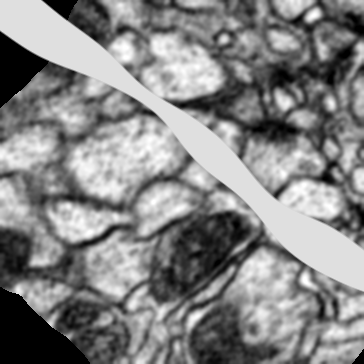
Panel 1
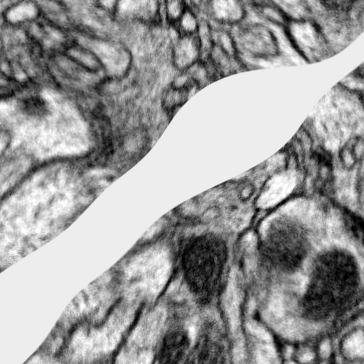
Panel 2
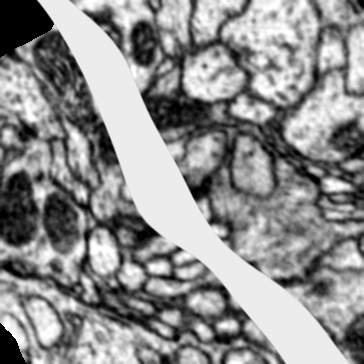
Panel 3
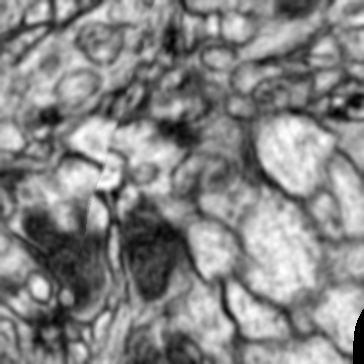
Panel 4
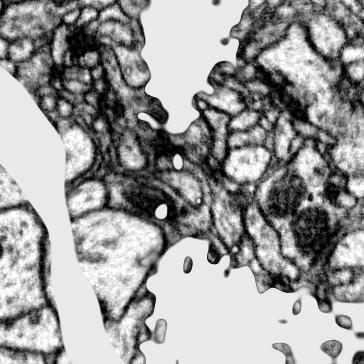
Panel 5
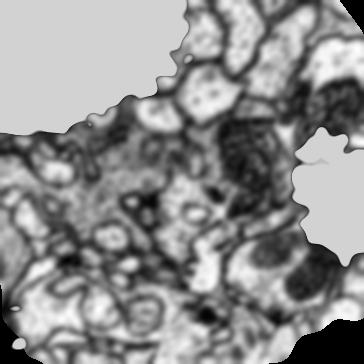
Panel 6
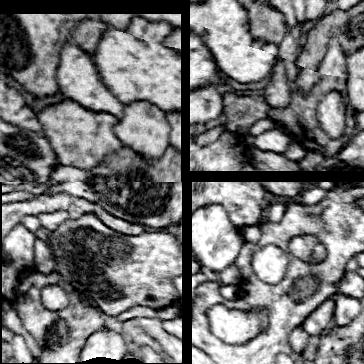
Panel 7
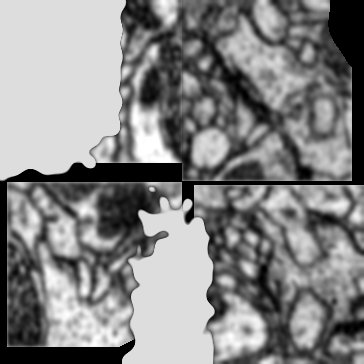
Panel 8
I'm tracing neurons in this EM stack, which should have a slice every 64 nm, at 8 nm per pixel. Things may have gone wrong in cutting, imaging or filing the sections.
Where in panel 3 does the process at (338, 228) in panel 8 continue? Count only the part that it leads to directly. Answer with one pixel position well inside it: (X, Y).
(281, 231)

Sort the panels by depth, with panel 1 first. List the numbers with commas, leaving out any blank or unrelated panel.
1, 7, 4, 6, 2, 3, 8, 5

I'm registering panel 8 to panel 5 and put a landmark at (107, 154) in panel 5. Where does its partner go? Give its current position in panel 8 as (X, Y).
(280, 333)

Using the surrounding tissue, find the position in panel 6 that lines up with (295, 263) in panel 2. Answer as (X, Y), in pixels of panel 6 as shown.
(284, 257)

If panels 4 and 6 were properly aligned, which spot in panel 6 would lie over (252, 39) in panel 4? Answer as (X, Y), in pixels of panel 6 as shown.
(15, 183)

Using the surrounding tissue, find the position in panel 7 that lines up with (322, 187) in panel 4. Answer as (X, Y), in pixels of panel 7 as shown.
(171, 27)

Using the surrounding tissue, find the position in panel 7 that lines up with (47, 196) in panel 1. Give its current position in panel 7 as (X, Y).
(79, 46)

